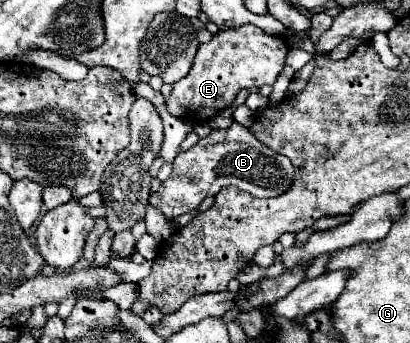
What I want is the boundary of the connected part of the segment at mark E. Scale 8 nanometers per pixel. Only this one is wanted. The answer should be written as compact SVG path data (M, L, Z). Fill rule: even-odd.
M242 25L238 29L218 31L208 43L198 47L190 73L174 83L174 89L166 101L170 115L198 123L216 117L228 109L240 89L258 89L262 85L274 85L276 77L286 65L290 47L284 37L268 35L256 25Z

